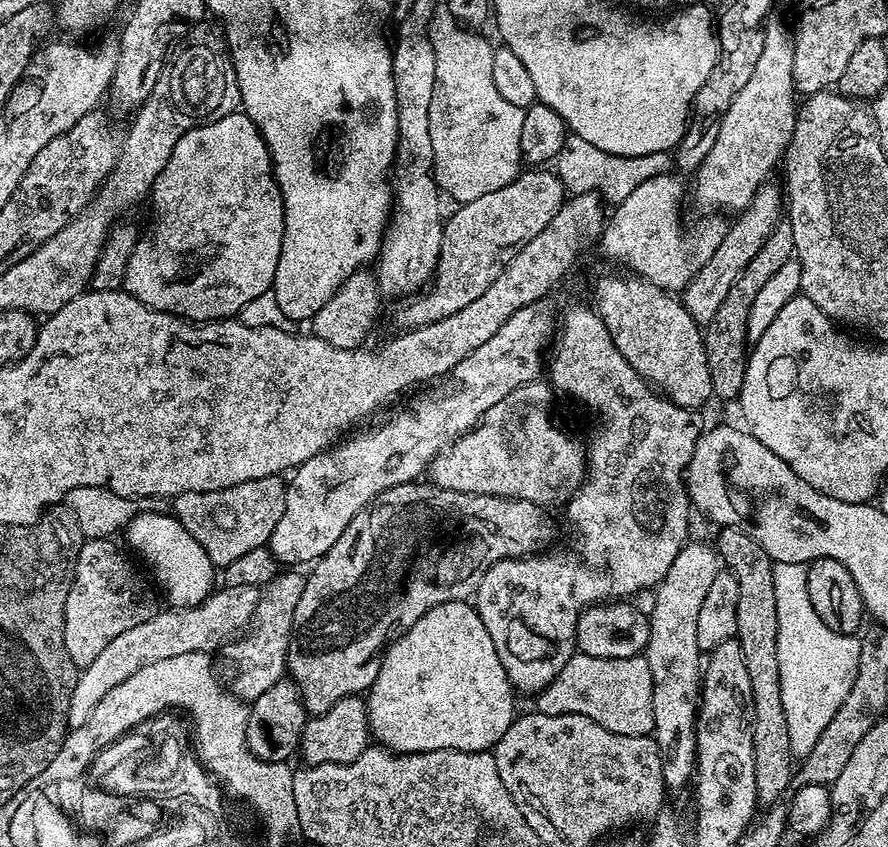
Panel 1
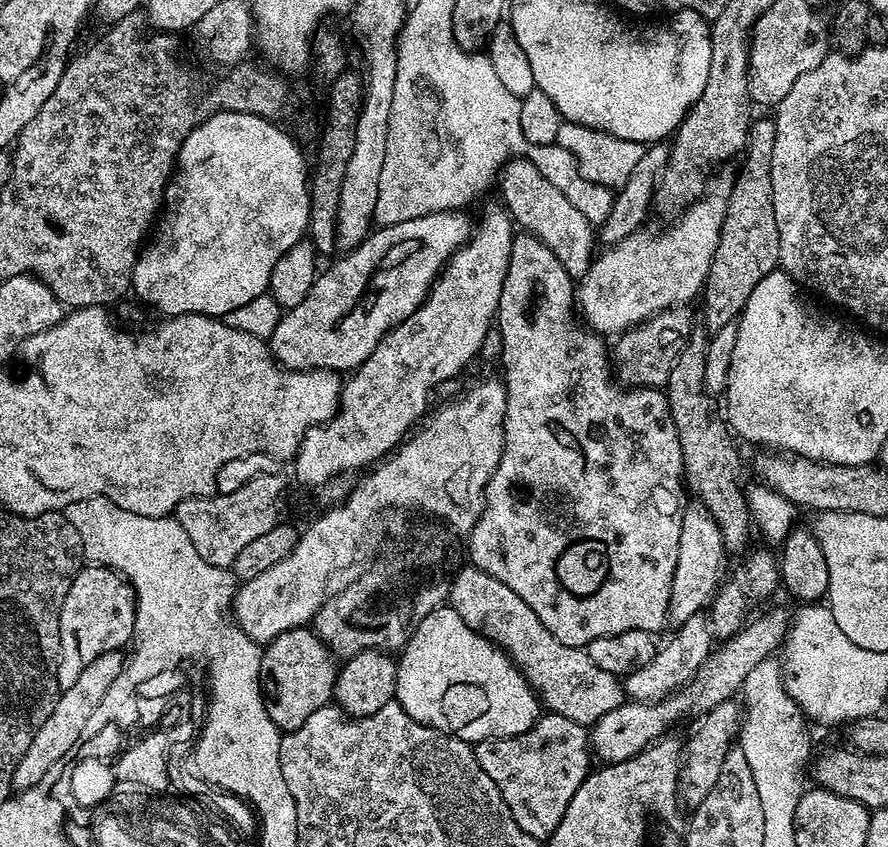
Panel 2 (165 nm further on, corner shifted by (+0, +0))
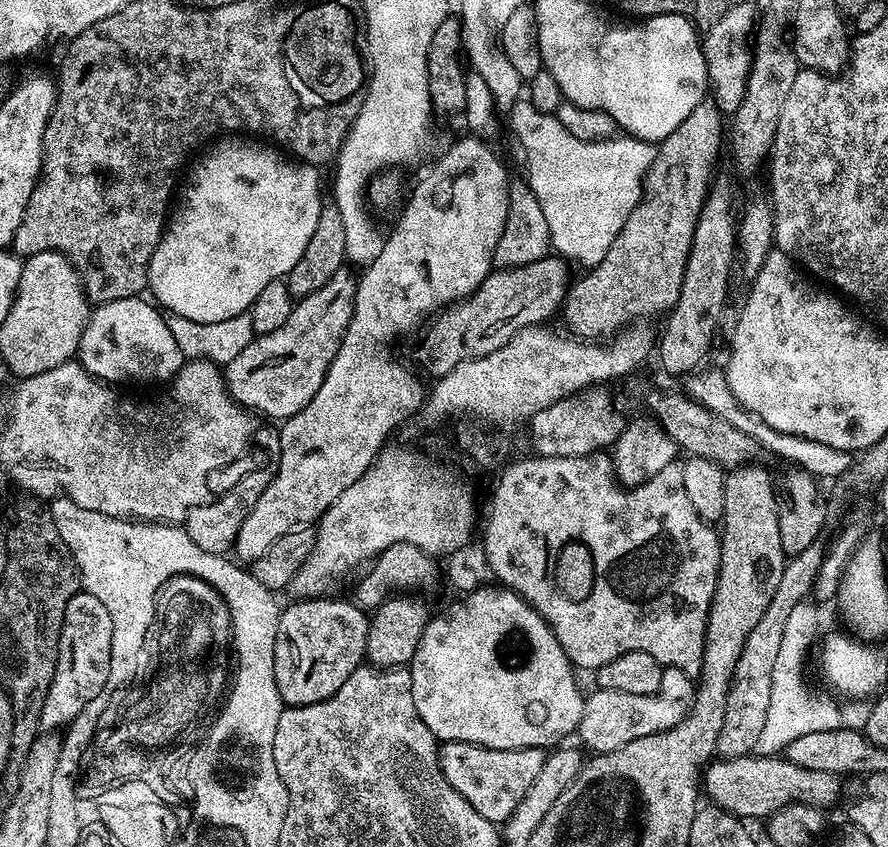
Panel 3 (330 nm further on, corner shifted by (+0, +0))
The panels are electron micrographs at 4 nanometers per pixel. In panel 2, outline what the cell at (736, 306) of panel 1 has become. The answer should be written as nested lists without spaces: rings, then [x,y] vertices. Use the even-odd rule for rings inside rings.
[[[760,117],[755,119],[752,124],[749,125],[748,130],[748,143],[745,144],[745,151],[743,158],[744,162],[742,168],[736,178],[736,182],[731,185],[728,196],[727,214],[724,216],[723,228],[720,231],[720,242],[718,250],[715,251],[714,262],[711,263],[710,274],[707,276],[707,282],[704,286],[702,293],[702,301],[704,300],[704,320],[706,322],[705,329],[709,333],[715,333],[726,325],[731,325],[742,312],[742,300],[748,299],[750,294],[753,293],[754,287],[758,286],[758,283],[762,282],[764,278],[768,277],[772,272],[777,271],[780,265],[780,243],[778,242],[778,226],[776,222],[776,215],[774,214],[774,200],[773,200],[773,188],[772,188],[772,176],[771,176],[771,160],[772,150],[774,148],[774,138],[776,137],[776,124],[773,119],[768,120]]]

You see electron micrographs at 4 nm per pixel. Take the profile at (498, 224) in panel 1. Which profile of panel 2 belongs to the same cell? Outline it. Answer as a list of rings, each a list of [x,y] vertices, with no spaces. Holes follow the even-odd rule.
[[[464,210],[431,212],[422,218],[410,218],[410,222],[385,224],[377,227],[357,248],[345,251],[341,260],[334,261],[325,272],[323,269],[317,275],[306,298],[281,315],[270,338],[276,361],[295,372],[313,372],[321,368],[327,372],[348,374],[359,368],[391,328],[397,328],[424,305],[445,264],[468,243],[474,232],[474,220],[468,214]]]

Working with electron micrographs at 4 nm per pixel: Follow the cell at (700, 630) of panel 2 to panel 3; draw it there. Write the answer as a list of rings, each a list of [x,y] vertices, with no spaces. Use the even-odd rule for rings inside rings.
[[[665,667],[662,674],[662,686],[654,694],[646,696],[644,694],[618,694],[618,690],[606,690],[601,688],[593,691],[593,696],[589,695],[584,702],[584,713],[580,719],[578,737],[589,748],[589,753],[603,754],[613,752],[626,742],[634,742],[636,738],[646,738],[647,735],[658,734],[678,726],[685,716],[692,711],[692,700],[696,697],[696,684],[693,677],[687,676],[683,668]]]

